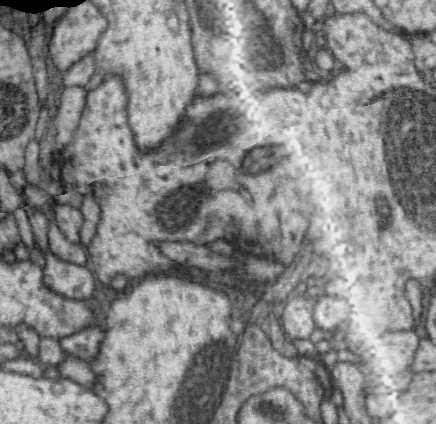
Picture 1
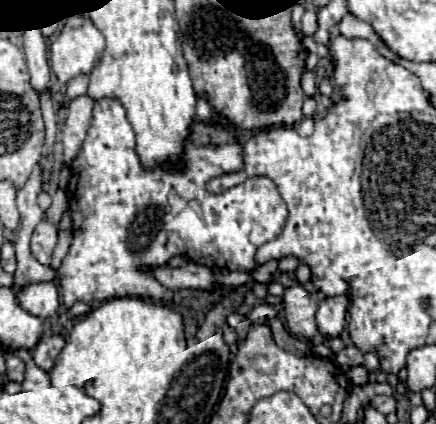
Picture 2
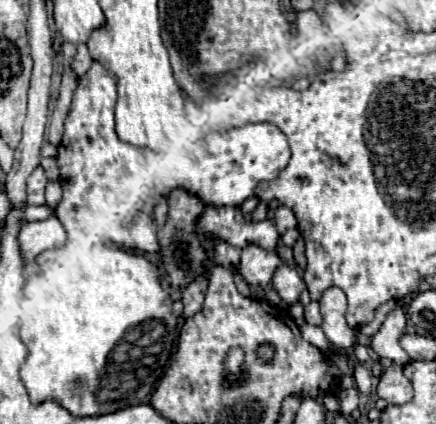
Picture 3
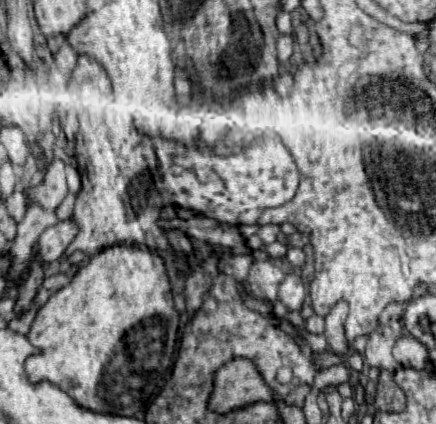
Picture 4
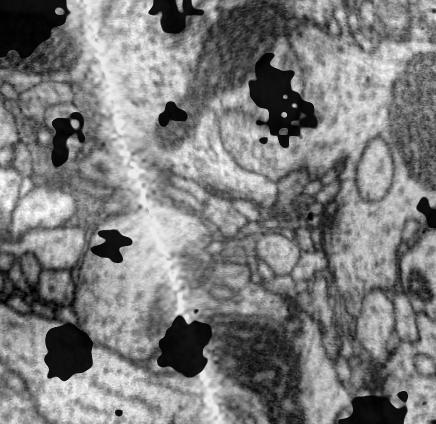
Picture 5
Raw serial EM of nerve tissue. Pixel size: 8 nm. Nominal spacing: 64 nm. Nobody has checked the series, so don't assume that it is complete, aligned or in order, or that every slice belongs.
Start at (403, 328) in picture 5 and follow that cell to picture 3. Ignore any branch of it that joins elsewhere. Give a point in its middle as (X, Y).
(420, 348)

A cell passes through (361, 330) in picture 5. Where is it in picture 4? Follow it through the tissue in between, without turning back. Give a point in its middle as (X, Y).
(379, 349)

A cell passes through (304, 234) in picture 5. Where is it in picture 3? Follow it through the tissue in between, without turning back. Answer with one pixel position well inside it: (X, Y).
(287, 282)

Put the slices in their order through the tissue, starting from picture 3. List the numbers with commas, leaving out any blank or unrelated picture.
3, 4, 2, 1, 5

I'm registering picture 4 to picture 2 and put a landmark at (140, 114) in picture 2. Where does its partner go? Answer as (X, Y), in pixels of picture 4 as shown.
(118, 69)

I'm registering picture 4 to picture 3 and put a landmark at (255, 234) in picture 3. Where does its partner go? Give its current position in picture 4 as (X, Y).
(262, 250)

